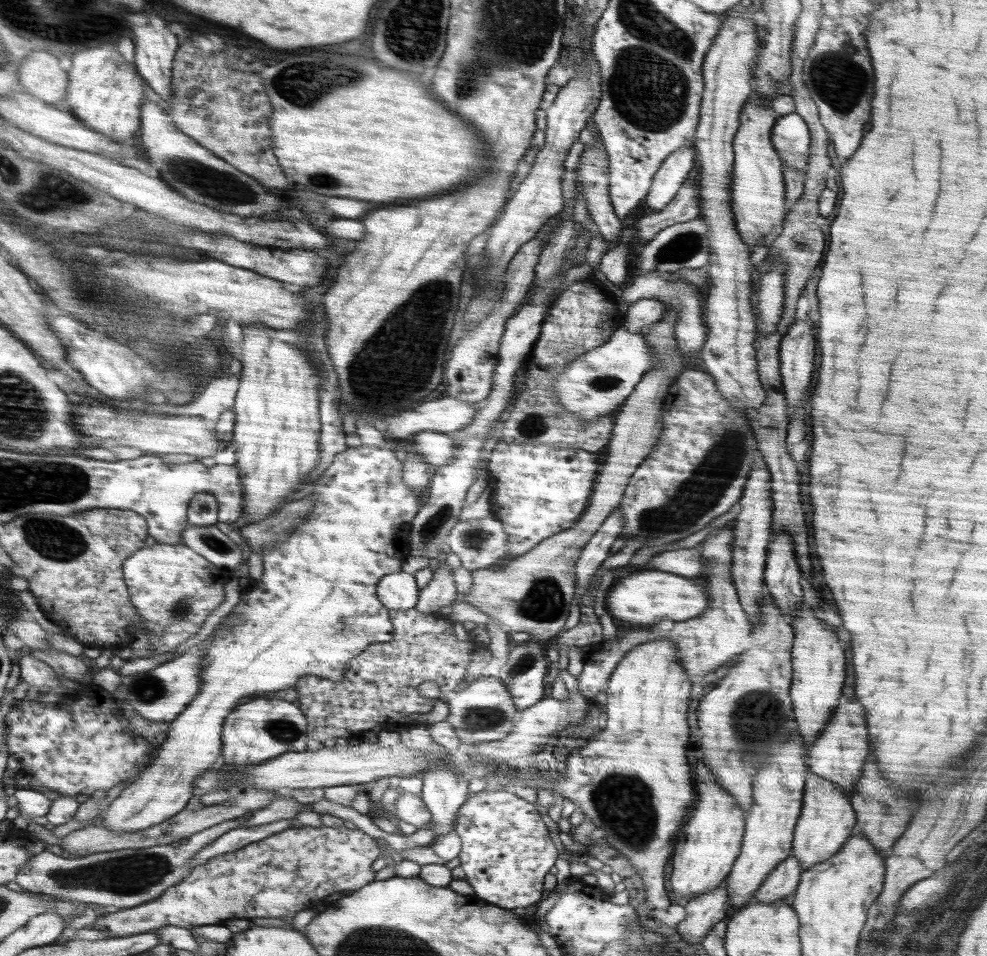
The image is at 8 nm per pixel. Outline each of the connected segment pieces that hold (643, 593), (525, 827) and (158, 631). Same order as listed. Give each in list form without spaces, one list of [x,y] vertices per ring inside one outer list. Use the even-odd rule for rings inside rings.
[[[640,570],[638,574],[634,573],[634,576],[611,583],[606,593],[606,608],[610,616],[642,626],[656,624],[662,618],[670,618],[670,620],[696,618],[710,608],[710,596],[706,586],[682,578],[678,574],[668,574],[658,570],[648,570],[648,572]]]
[[[487,787],[466,799],[457,812],[457,821],[454,833],[460,836],[462,844],[458,855],[459,866],[466,874],[465,879],[472,885],[475,897],[510,910],[526,906],[528,908],[542,898],[544,876],[559,859],[558,850],[550,838],[550,831],[542,821],[535,803],[504,789]]]
[[[181,542],[176,545],[156,543],[137,550],[125,561],[124,577],[132,603],[142,616],[142,623],[146,623],[146,630],[159,638],[155,643],[150,642],[147,649],[152,650],[154,656],[175,652],[182,642],[202,628],[209,614],[224,601],[224,587],[233,573],[208,562]]]

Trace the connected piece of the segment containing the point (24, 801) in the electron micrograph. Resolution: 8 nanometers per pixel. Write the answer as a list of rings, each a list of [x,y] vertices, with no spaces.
[[[39,787],[19,788],[13,795],[20,807],[20,815],[13,821],[16,829],[26,830],[35,818],[48,814],[53,803],[53,796]]]

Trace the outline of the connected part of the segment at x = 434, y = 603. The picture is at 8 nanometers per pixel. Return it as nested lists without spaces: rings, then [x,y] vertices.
[[[444,559],[438,563],[432,579],[418,593],[418,603],[414,609],[422,614],[436,614],[439,608],[456,602],[458,590],[454,582],[454,570],[446,564]]]

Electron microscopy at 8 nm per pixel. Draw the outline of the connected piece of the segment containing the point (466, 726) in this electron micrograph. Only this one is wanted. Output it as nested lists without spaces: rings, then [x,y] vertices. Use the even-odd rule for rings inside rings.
[[[478,678],[462,690],[457,688],[448,700],[448,707],[450,714],[446,722],[456,730],[460,742],[466,745],[502,740],[521,718],[520,711],[513,706],[510,694],[498,678]]]

